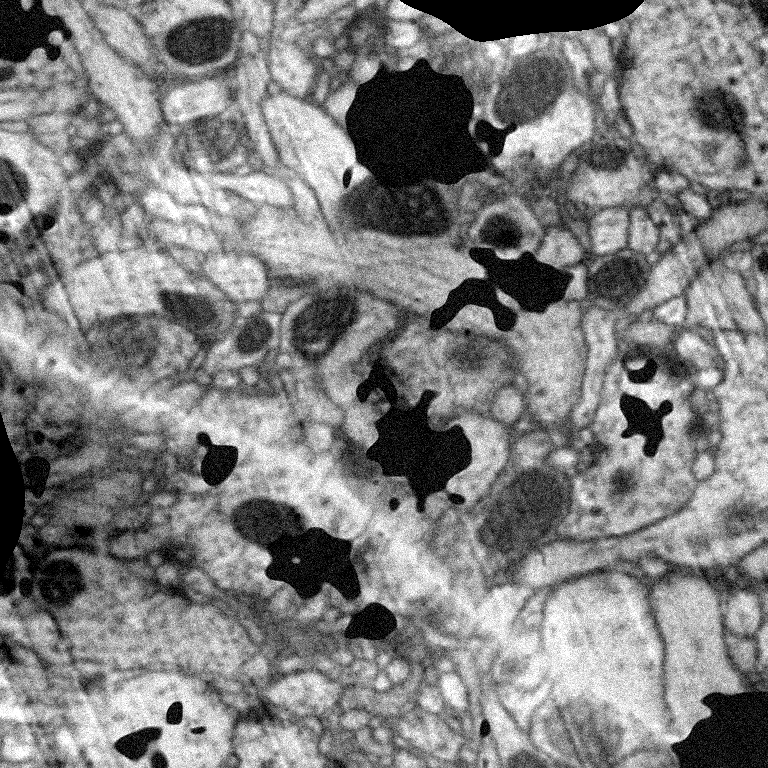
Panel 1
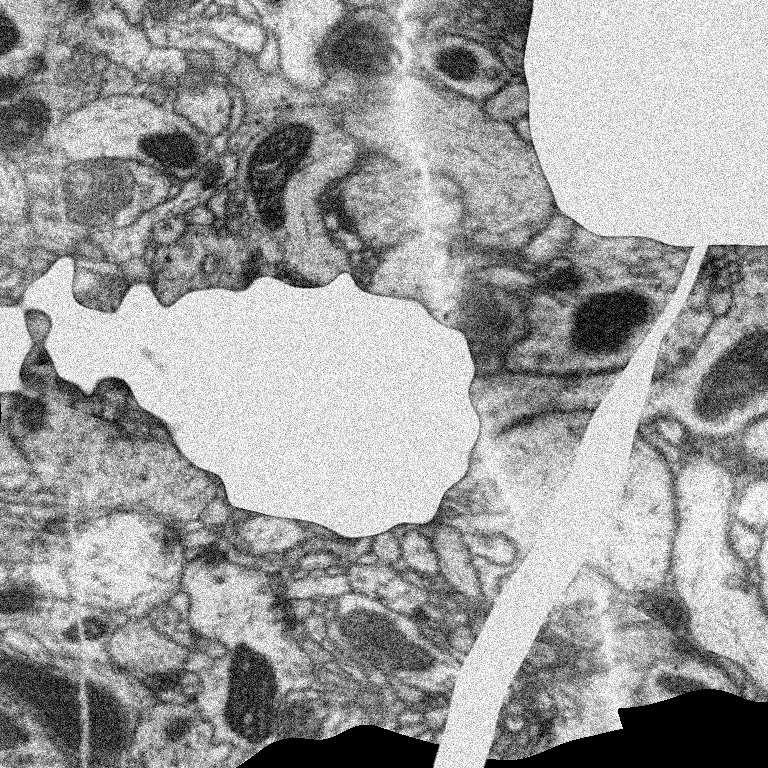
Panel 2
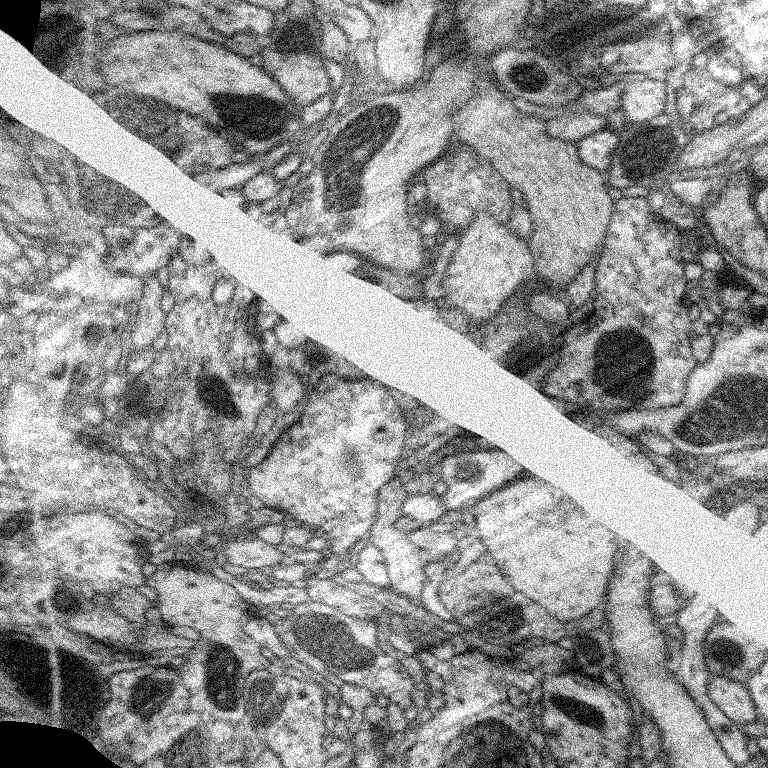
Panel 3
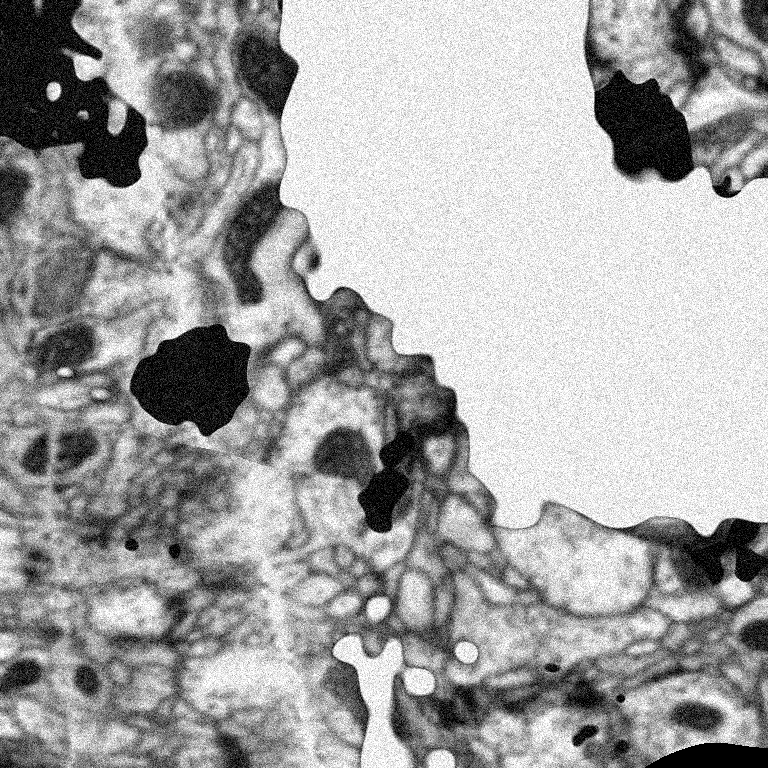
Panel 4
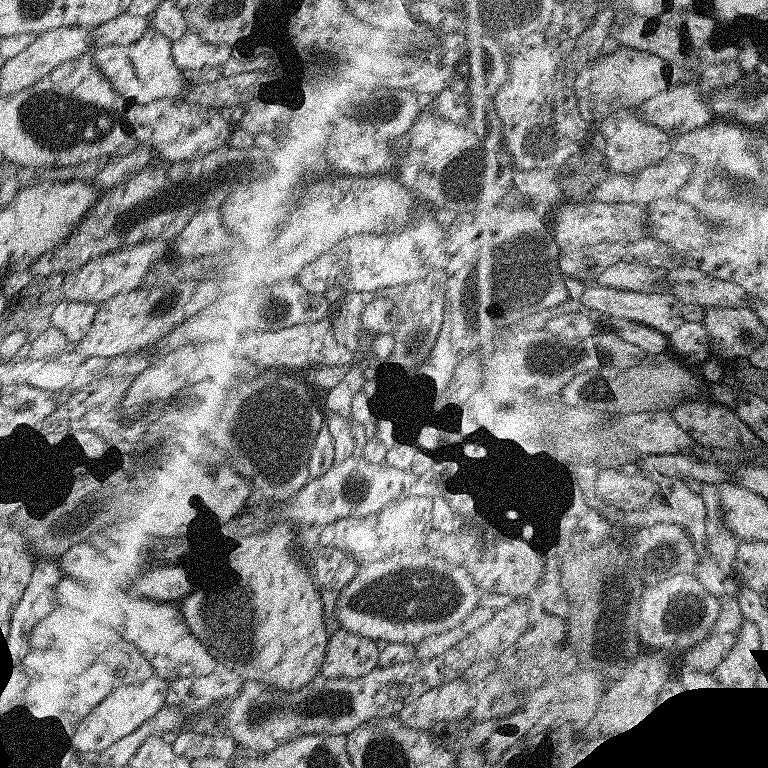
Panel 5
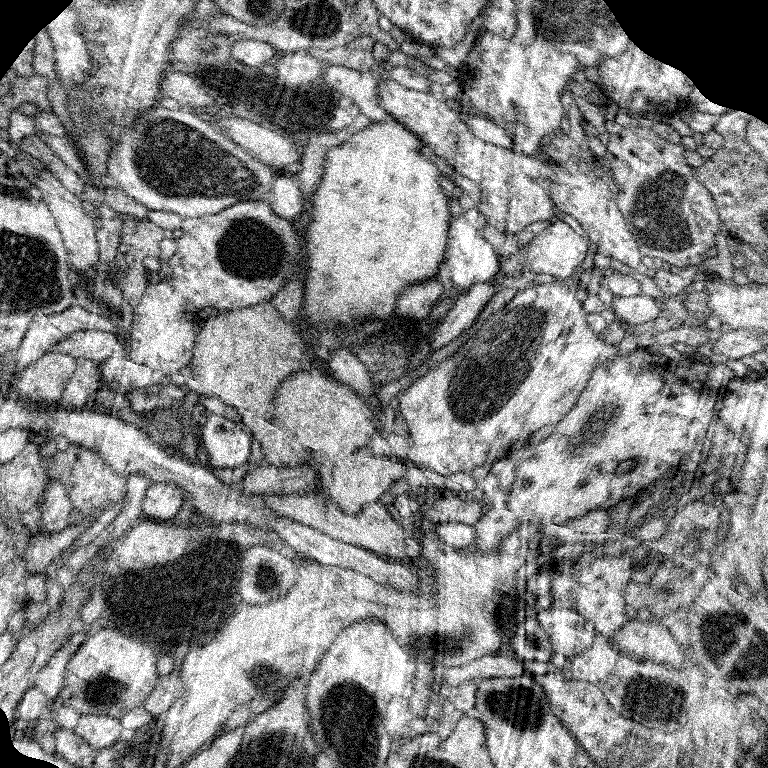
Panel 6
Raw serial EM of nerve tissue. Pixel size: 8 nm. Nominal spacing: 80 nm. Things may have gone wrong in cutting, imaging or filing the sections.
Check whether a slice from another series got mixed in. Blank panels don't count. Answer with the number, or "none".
5

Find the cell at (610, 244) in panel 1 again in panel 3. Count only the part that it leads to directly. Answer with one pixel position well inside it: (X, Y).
(644, 100)

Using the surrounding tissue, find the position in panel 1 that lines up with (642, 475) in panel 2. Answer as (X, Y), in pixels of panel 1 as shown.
(629, 601)

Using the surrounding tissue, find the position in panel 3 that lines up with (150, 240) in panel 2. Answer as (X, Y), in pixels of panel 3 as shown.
(168, 250)

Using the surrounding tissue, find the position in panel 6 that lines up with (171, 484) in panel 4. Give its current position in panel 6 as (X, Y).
(634, 510)

